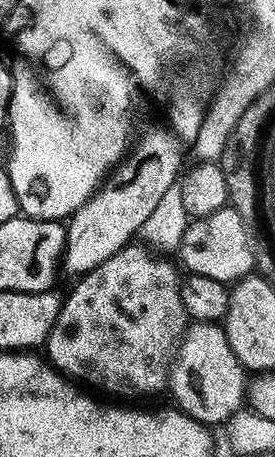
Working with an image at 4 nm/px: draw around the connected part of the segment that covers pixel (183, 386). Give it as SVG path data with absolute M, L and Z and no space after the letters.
M195 322L183 331L173 355L169 371L169 391L176 398L178 409L184 410L208 428L226 423L241 410L249 381L243 366L237 360L222 325L214 322Z

